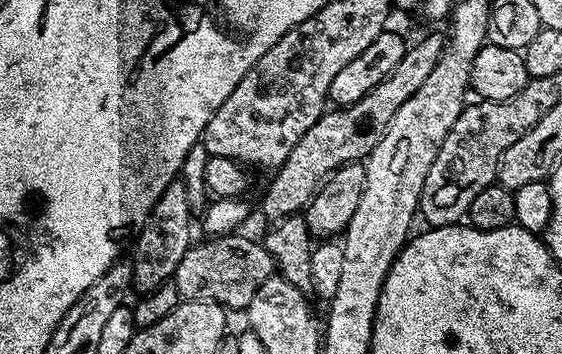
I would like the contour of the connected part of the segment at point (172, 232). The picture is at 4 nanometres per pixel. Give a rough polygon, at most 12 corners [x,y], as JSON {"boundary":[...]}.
{"boundary":[[184,183],[158,196],[135,235],[132,285],[149,294],[194,242]]}

